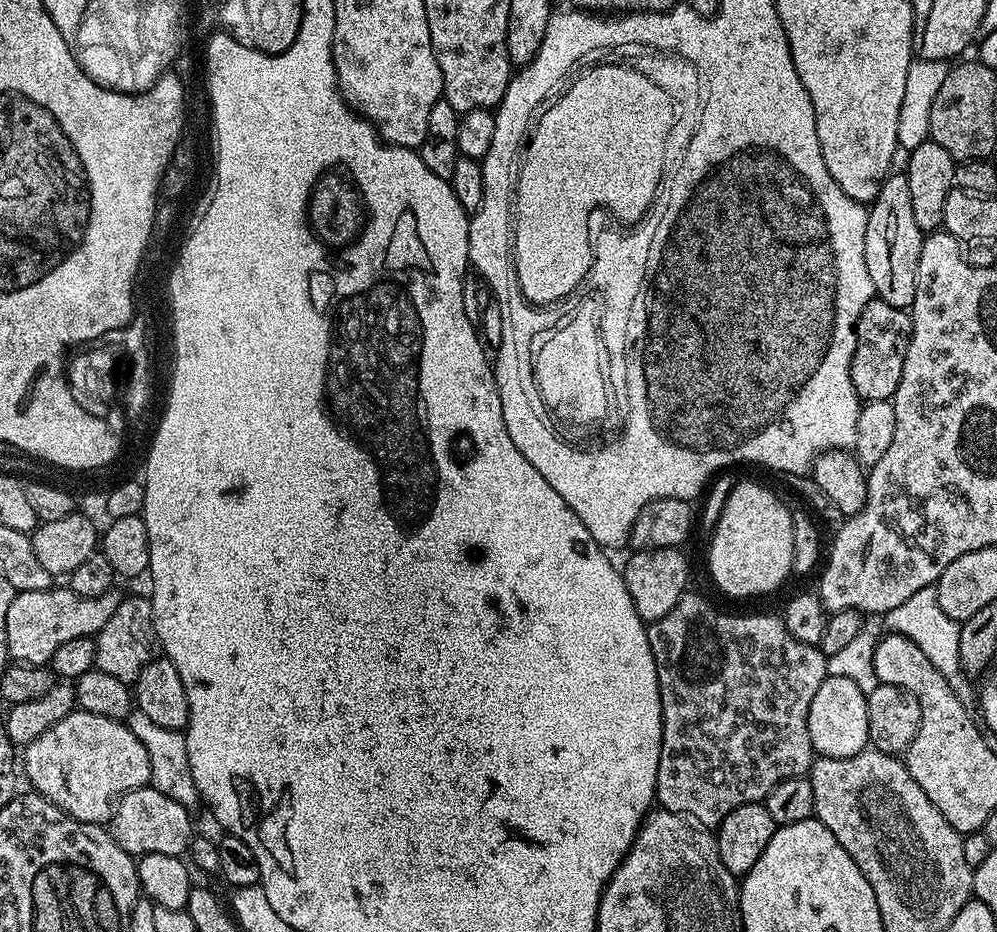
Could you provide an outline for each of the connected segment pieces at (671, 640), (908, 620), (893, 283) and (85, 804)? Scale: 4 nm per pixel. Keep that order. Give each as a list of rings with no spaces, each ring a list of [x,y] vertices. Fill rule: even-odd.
[[[693,590],[685,591],[682,598],[666,614],[666,618],[658,618],[647,625],[650,650],[654,654],[654,662],[658,670],[658,686],[662,702],[662,754],[658,758],[658,778],[656,779],[655,803],[670,814],[685,816],[693,824],[701,824],[704,828],[715,830],[720,827],[722,818],[743,804],[759,804],[778,786],[778,782],[789,780],[795,776],[807,777],[812,771],[814,753],[810,742],[808,715],[810,702],[814,702],[814,694],[818,694],[818,686],[828,677],[828,657],[814,644],[798,642],[789,634],[783,619],[776,616],[731,616],[728,612],[719,612],[708,600],[703,600]]]
[[[934,586],[923,587],[912,594],[901,606],[896,606],[883,615],[882,620],[889,633],[910,638],[933,663],[934,668],[948,681],[958,702],[964,703],[968,696],[979,696],[975,683],[967,677],[961,668],[961,655],[959,653],[959,639],[961,637],[960,624],[948,614],[943,613],[938,605],[938,596]]]
[[[889,175],[868,208],[864,253],[873,293],[879,299],[890,302],[890,306],[908,310],[911,309],[916,293],[918,258],[924,245],[924,236],[918,222],[914,222],[907,175],[896,175]]]
[[[83,710],[71,712],[66,718],[62,718],[62,722],[58,722],[54,726],[50,726],[50,730],[46,730],[46,734],[36,736],[34,742],[30,742],[22,752],[22,772],[28,775],[28,780],[33,789],[39,795],[45,796],[54,806],[58,806],[67,816],[74,817],[75,820],[81,820],[87,824],[107,825],[111,821],[112,816],[116,813],[116,809],[124,795],[133,792],[135,788],[143,788],[147,785],[151,778],[150,757],[146,754],[146,747],[142,746],[142,742],[138,740],[128,728],[127,723],[119,720],[111,720],[110,718],[102,718],[98,714],[90,714]]]

